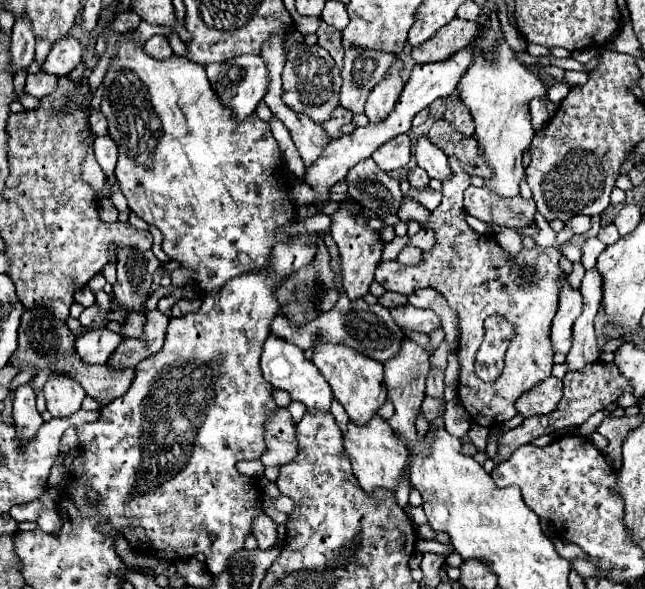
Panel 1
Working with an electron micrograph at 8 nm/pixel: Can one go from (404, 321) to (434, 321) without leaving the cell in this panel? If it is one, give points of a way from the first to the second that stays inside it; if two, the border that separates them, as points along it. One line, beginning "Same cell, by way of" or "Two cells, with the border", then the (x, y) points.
Same cell, by way of (420, 317)

